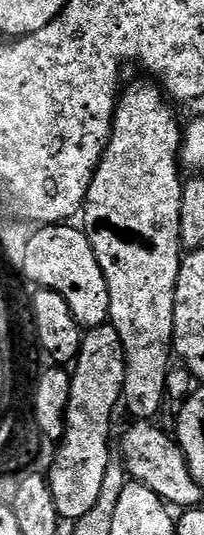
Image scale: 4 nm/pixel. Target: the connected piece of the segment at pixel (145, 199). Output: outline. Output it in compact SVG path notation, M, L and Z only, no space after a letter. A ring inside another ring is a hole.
M142 78L143 80L135 80L131 85L126 85L125 91L120 95L119 102L115 106L115 117L111 123L111 136L107 140L107 148L103 151L103 160L97 166L97 170L93 174L93 182L89 186L87 191L87 198L83 201L81 209L81 227L83 233L89 238L89 242L93 246L93 254L97 254L97 262L101 266L101 274L105 274L105 282L109 286L109 323L115 327L117 334L121 334L121 346L123 347L123 353L125 354L125 378L123 379L123 399L121 401L122 407L128 408L129 411L135 415L134 419L139 422L151 422L156 418L155 415L163 408L163 399L167 396L167 371L171 368L171 360L173 361L173 345L175 342L175 291L177 290L177 274L179 273L179 266L181 263L181 245L179 243L179 231L181 230L181 194L183 193L183 185L185 183L184 177L179 177L181 173L181 149L183 146L183 134L184 129L179 128L179 120L175 117L175 112L170 108L172 105L169 103L168 97L165 95L162 88L159 87L158 83L152 82L150 79Z

